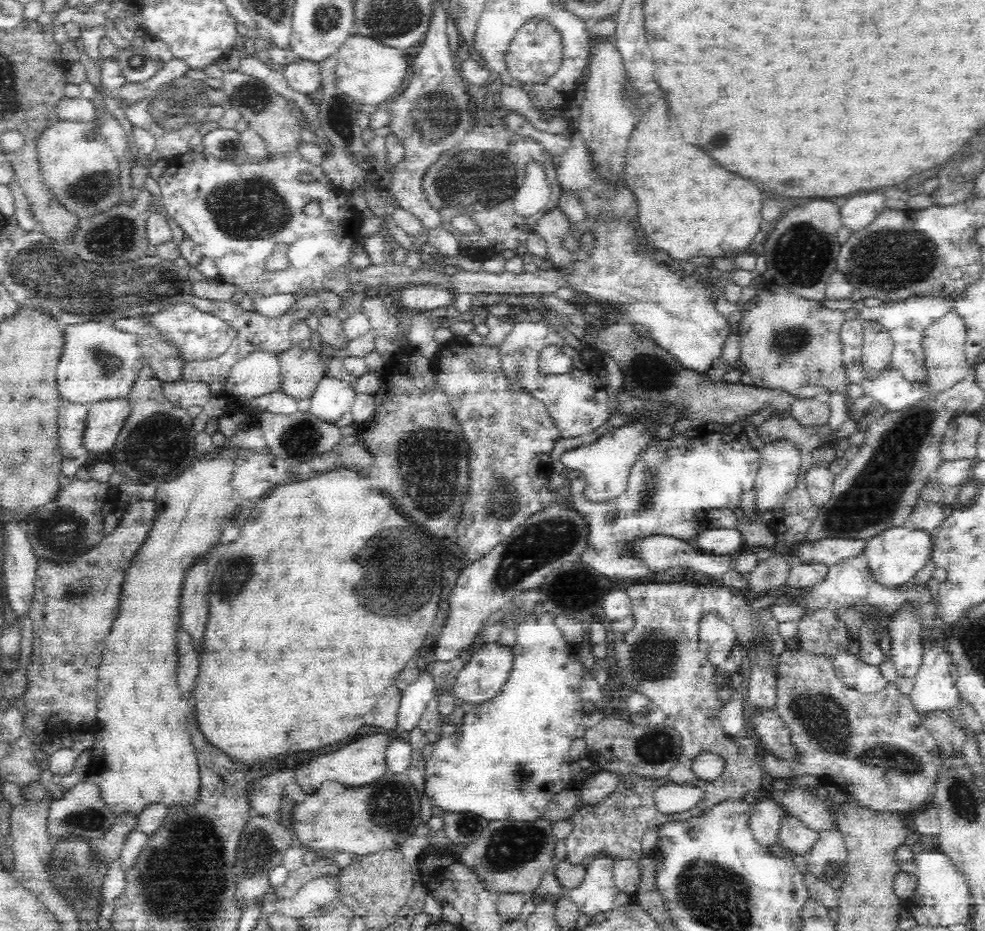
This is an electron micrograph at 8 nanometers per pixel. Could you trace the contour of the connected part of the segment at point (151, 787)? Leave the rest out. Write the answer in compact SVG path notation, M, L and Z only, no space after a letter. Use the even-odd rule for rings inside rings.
M234 449L223 450L218 454L208 452L203 459L194 463L192 470L186 470L180 480L172 480L157 489L156 524L127 572L120 618L112 626L112 634L104 646L98 672L97 712L100 722L96 722L94 746L90 748L94 753L93 771L87 777L98 788L104 806L116 818L128 814L140 818L150 804L164 804L166 810L178 812L180 808L194 808L200 798L200 764L190 740L191 733L188 732L188 708L184 708L184 700L180 698L182 694L176 682L178 661L174 628L178 624L180 590L186 568L219 540L221 522L226 515L234 513L234 510L246 509L232 500L232 491L228 487L228 480L232 478L234 470Z

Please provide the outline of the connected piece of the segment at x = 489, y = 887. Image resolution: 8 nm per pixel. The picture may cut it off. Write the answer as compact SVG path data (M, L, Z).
M540 818L535 822L511 819L489 822L480 836L466 845L457 860L478 877L487 892L498 896L520 894L531 897L542 886L546 873L553 872L555 866L551 861L556 842L552 823L548 818Z

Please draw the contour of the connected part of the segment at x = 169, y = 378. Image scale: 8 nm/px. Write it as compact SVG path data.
M124 316L112 322L117 330L137 337L142 360L164 384L183 378L188 360L183 357L176 341L160 330L149 316Z

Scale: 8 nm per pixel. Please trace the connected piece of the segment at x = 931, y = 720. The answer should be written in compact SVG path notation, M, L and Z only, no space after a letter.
M932 710L921 717L924 726L933 734L936 745L944 754L962 754L964 731L952 725L944 710Z

